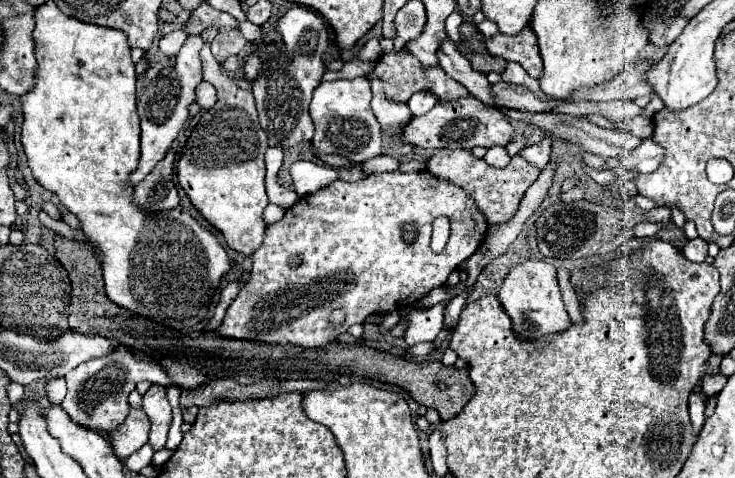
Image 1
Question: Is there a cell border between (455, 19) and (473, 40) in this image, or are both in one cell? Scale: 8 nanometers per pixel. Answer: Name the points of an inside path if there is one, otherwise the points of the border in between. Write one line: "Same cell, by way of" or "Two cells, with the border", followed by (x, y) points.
Two cells, with the border (460, 50), (462, 45), (462, 35), (460, 34), (460, 26), (463, 24), (463, 22)

